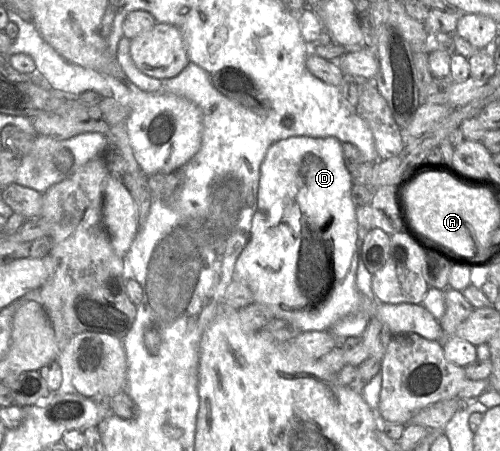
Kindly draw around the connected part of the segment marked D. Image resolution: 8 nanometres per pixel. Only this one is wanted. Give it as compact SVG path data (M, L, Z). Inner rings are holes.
M307 136L290 137L272 144L260 167L257 210L252 219L249 241L235 264L235 279L248 285L254 296L254 303L268 306L276 318L285 319L298 327L301 332L328 330L335 322L351 315L361 308L362 297L356 286L358 267L356 206L351 198L353 182L347 170L342 150L342 142L335 137L314 138Z

